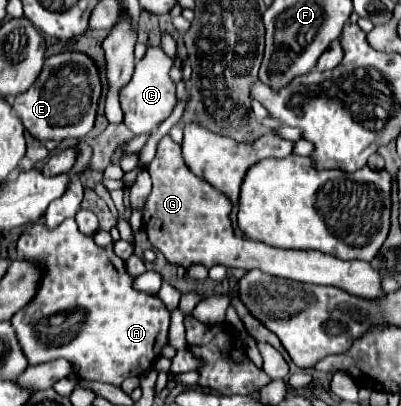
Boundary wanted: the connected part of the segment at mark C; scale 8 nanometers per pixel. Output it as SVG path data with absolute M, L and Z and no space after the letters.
M149 47L145 57L137 61L133 77L127 85L119 91L119 101L123 109L123 123L133 131L133 135L139 133L151 133L163 119L167 119L175 107L175 83L169 77L173 61L163 53L161 47Z

